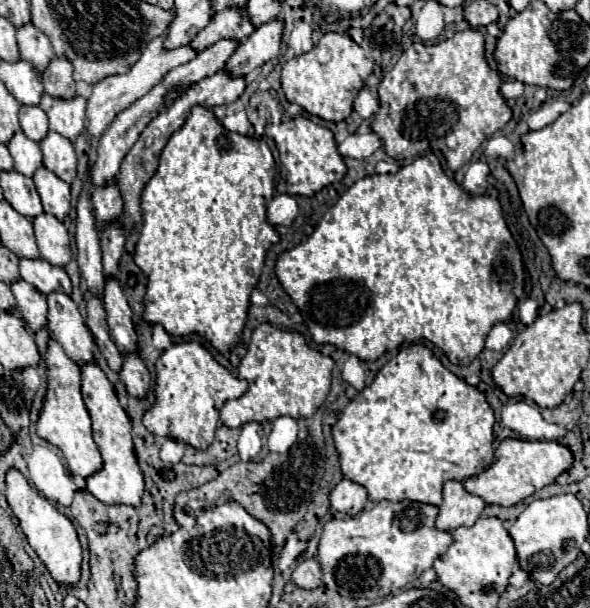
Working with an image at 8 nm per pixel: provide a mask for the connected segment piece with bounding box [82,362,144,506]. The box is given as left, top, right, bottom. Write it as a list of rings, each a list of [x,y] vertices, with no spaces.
[[[94,362],[82,366],[82,396],[84,396],[86,408],[92,416],[94,442],[104,458],[104,468],[86,480],[86,490],[108,506],[116,506],[116,504],[140,506],[140,498],[144,492],[144,478],[142,478],[142,470],[140,470],[136,454],[134,454],[132,424],[130,424],[128,414],[124,412],[124,408],[118,402],[114,386],[106,378],[106,374],[98,368],[98,364],[94,364]]]

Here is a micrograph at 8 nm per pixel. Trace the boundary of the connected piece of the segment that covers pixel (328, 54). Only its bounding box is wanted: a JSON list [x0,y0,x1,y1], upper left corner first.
[282,32,374,122]

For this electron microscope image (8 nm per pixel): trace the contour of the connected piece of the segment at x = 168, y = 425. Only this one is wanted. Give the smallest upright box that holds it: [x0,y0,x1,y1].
[144,342,248,450]

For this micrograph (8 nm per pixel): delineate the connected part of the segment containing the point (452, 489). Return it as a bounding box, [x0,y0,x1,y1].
[436,480,486,532]

